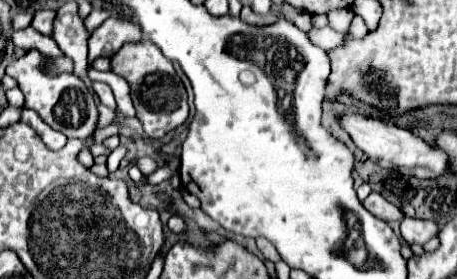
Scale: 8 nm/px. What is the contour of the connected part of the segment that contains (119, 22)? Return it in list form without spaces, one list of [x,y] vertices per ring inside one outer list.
[[[121,16],[107,18],[89,38],[89,68],[95,58],[111,56],[127,42],[139,42],[143,38],[141,26]]]

